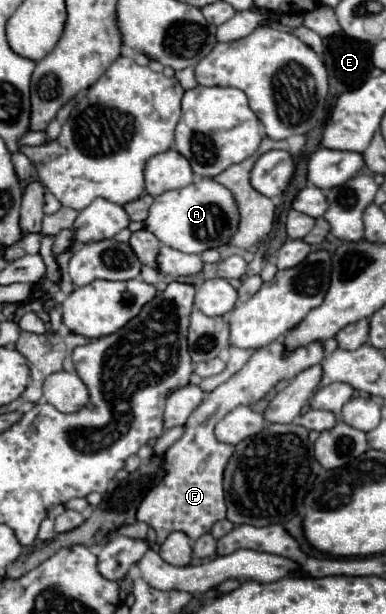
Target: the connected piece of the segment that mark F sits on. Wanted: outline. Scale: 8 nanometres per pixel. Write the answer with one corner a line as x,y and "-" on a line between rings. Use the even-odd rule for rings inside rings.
274,340
272,344
260,348
254,352
254,356
246,362
246,366
234,374
228,382
220,384
214,392
208,394
208,398
192,412
192,416
188,418
186,422
186,432
184,436
172,444
166,454
164,454
164,470
166,470
166,476
162,478
162,482
158,486
154,486
154,490
150,490
146,494
146,498
142,500
140,508
138,508
138,514
136,518
150,524
154,530
156,530
156,544
162,544
166,540
166,536
170,532
184,532
192,542
198,540
202,534
210,532
210,528
214,526
214,522
224,520
226,518
226,501
223,489
223,473
226,467
226,462
228,458
232,456
234,452
234,446
224,446
222,442
216,440
214,436
214,424
224,416
228,414
230,410
234,410
236,406
242,406
242,404
254,404
258,402
260,398
264,398
276,384
278,380
292,380
294,376
298,376
302,370
310,368
310,366
316,366
320,364
324,358
324,342
310,342
308,346
300,346
300,348
294,348
292,352
286,350
286,344
282,340

